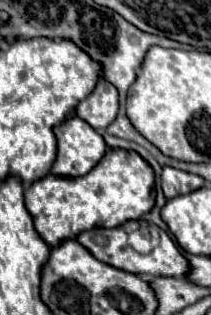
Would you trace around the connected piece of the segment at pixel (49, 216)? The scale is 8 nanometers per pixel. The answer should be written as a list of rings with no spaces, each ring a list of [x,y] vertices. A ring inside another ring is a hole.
[[[111,149],[99,161],[99,165],[83,177],[55,177],[47,175],[33,183],[25,191],[25,207],[33,217],[35,231],[49,245],[57,247],[67,239],[75,239],[79,233],[95,227],[119,227],[131,219],[141,219],[153,205],[155,175],[147,161],[135,151]]]

